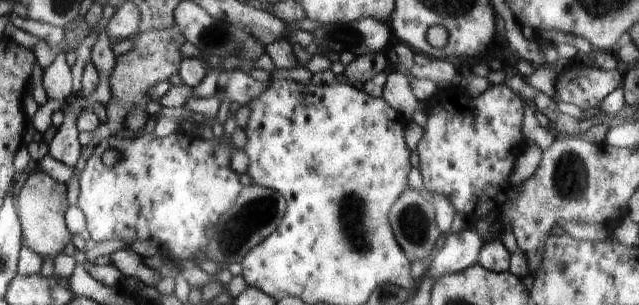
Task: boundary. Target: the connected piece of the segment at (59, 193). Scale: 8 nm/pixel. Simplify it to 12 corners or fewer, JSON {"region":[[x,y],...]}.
{"region":[[31,169],[17,199],[23,244],[43,260],[72,238],[67,186]]}

